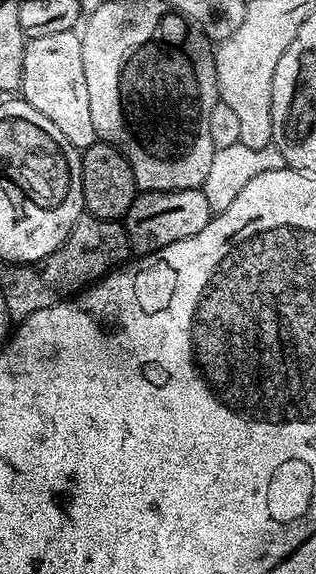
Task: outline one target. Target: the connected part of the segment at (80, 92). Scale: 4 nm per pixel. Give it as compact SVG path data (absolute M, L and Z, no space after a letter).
M58 31L58 35L38 35L24 46L22 79L19 92L23 100L42 111L75 149L86 150L97 144L94 119L90 119L90 95L86 91L86 71L82 71L82 43L76 31Z

